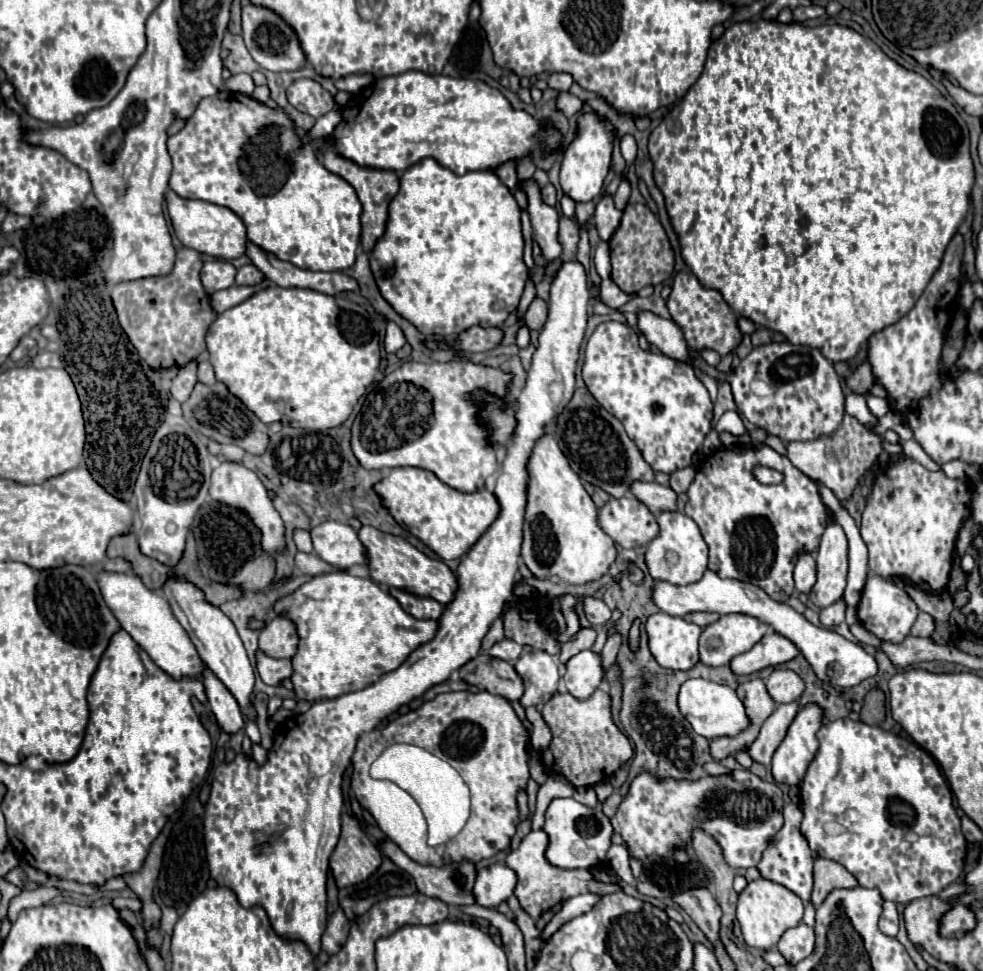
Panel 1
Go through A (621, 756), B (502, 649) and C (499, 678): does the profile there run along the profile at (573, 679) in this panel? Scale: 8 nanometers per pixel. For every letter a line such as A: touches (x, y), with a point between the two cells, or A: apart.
A: touches (578, 697)
B: apart
C: apart

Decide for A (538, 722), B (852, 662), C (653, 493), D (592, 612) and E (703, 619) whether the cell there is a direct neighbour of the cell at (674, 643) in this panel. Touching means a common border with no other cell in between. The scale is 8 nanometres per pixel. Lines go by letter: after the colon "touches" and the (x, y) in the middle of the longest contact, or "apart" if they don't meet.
A: apart
B: touches (671, 615)
C: apart
D: apart
E: touches (692, 622)

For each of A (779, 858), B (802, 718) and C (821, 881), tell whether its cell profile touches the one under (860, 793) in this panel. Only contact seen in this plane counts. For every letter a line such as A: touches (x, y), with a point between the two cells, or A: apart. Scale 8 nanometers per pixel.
A: touches (803, 833)
B: touches (815, 755)
C: touches (841, 865)

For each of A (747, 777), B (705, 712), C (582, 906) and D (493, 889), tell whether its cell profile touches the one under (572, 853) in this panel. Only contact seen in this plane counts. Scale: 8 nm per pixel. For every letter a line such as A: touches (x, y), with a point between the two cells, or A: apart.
A: touches (611, 826)
B: apart
C: apart
D: apart

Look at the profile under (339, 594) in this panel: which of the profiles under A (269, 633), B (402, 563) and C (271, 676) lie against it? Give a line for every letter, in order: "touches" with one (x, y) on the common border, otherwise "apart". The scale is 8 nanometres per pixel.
A: touches (295, 631)
B: touches (376, 581)
C: touches (292, 668)

